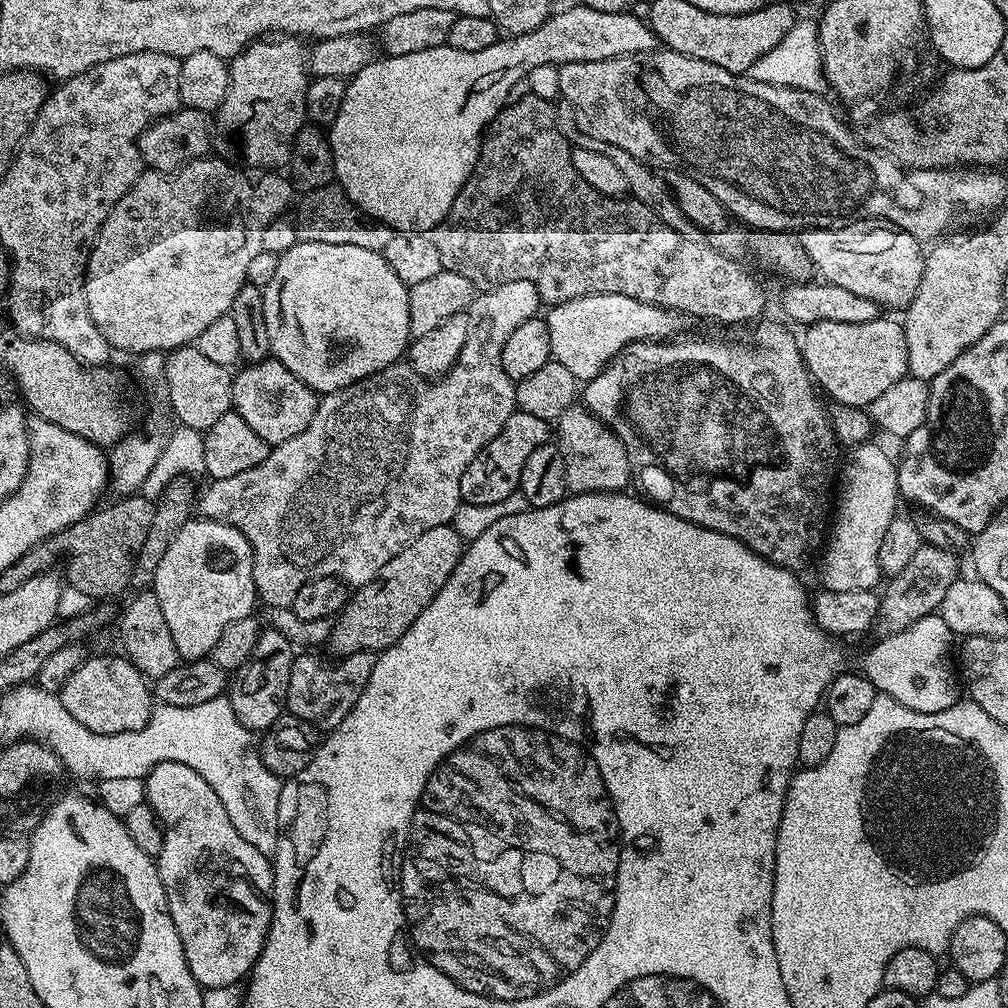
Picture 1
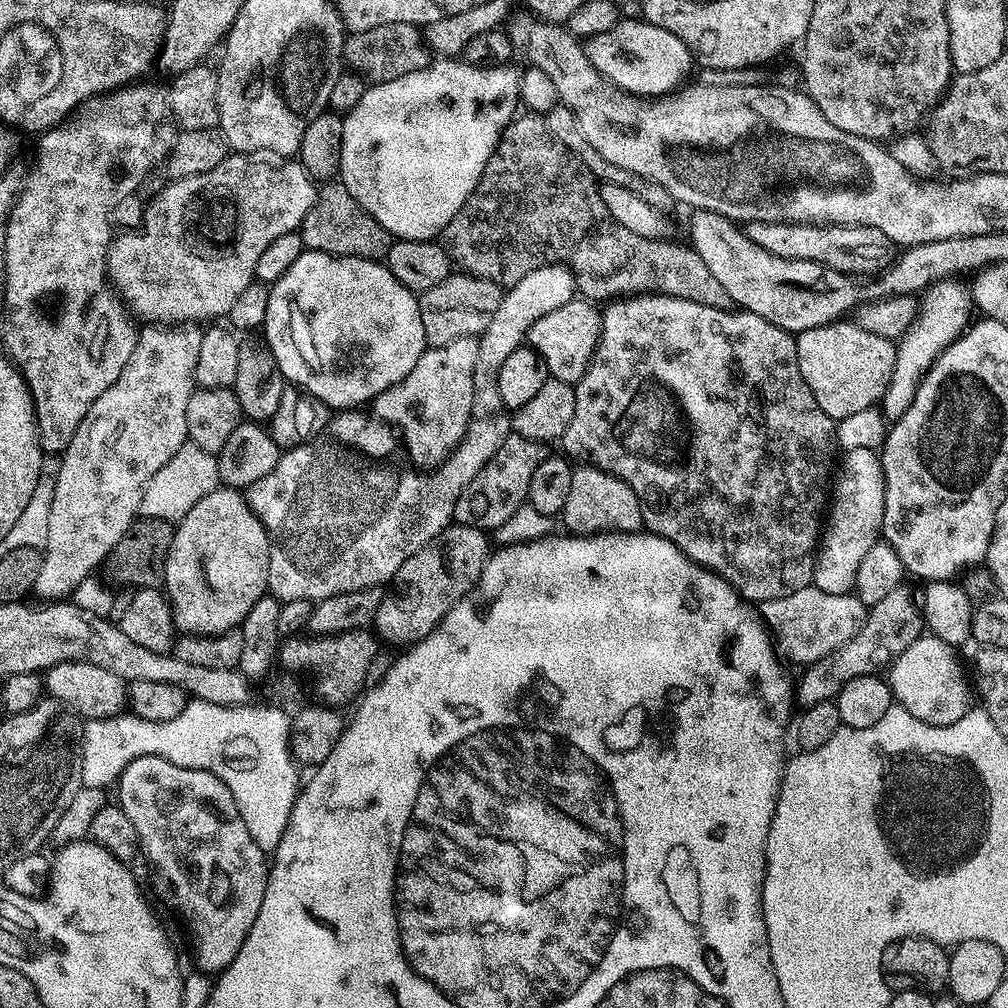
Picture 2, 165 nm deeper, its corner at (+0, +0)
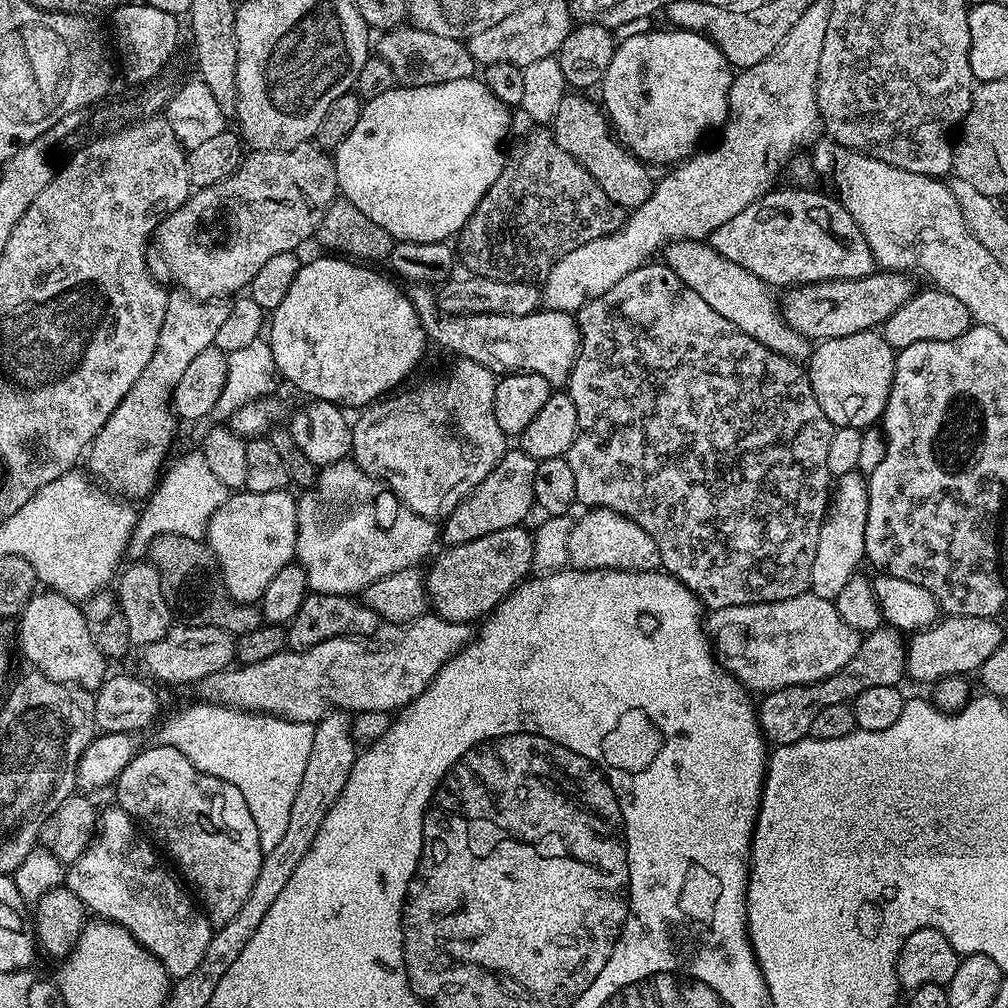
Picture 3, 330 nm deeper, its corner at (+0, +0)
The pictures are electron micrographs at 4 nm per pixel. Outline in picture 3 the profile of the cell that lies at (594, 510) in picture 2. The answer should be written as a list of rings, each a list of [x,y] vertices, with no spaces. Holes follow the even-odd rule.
[[[594,508],[583,513],[581,520],[577,519],[570,530],[570,554],[569,565],[573,569],[582,572],[624,572],[624,573],[648,573],[661,567],[660,555],[654,546],[654,538],[638,526],[636,520],[626,518],[609,508]]]

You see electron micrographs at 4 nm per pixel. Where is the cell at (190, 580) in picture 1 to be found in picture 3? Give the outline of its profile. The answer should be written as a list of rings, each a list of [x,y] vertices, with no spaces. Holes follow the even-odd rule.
[[[237,491],[229,495],[228,501],[214,514],[208,527],[206,543],[212,549],[215,563],[220,563],[219,575],[222,577],[223,587],[230,590],[230,594],[243,604],[256,604],[262,597],[266,586],[274,579],[274,574],[282,570],[282,566],[293,563],[296,554],[296,501],[291,491],[282,492],[250,492]]]

